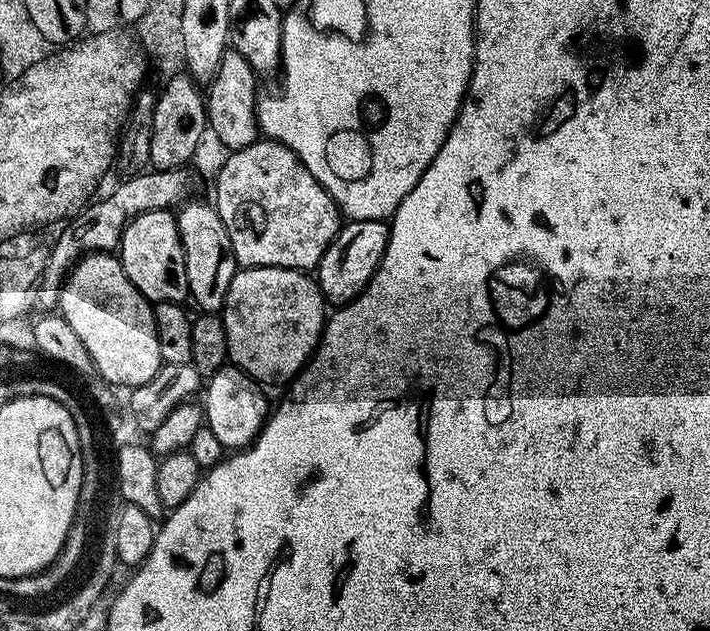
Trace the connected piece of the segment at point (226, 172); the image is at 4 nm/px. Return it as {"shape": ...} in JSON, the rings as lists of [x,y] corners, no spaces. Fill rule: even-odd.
{"shape":[[[258,138],[250,146],[229,151],[214,183],[214,207],[230,234],[240,268],[315,269],[342,227],[332,195],[279,140]]]}

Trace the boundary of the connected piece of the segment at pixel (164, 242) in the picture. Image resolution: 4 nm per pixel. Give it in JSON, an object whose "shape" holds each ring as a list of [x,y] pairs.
{"shape":[[[167,207],[150,209],[131,217],[121,234],[118,255],[122,270],[126,270],[126,278],[130,278],[132,285],[153,305],[175,304],[189,299],[186,262],[176,216],[168,213]]]}

